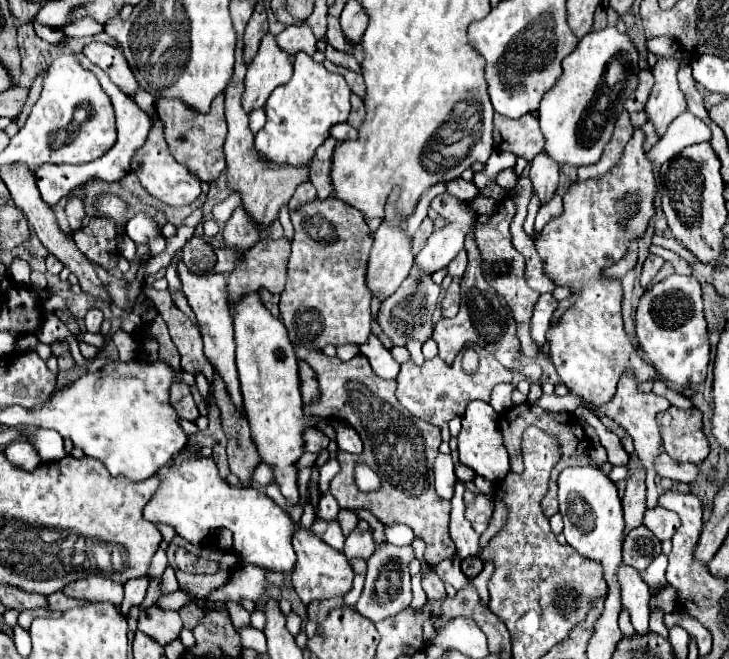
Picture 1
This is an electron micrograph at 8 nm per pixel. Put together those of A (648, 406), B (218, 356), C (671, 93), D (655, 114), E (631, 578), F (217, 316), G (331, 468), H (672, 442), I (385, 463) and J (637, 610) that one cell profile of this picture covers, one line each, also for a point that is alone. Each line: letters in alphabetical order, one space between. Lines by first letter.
A
B F
C D
E J
G
H
I

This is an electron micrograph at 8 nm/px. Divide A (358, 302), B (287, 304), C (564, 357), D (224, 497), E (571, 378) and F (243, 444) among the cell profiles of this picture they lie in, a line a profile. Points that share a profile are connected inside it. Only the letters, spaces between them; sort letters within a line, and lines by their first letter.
A B
C E
D
F

